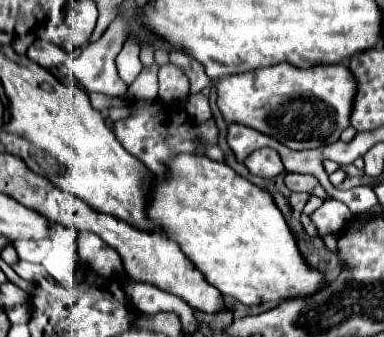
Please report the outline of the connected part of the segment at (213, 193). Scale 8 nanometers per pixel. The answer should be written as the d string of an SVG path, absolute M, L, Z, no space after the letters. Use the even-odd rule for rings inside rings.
M178 155L172 159L168 179L160 179L152 191L152 207L148 217L158 223L158 227L174 239L184 255L202 271L202 275L216 285L224 295L234 297L244 305L260 305L270 301L302 299L312 297L326 287L326 273L310 267L302 257L294 233L284 221L274 197L240 177L232 167L212 161L202 155Z

